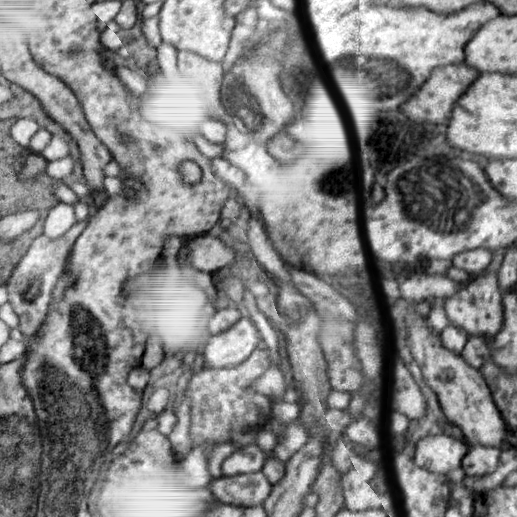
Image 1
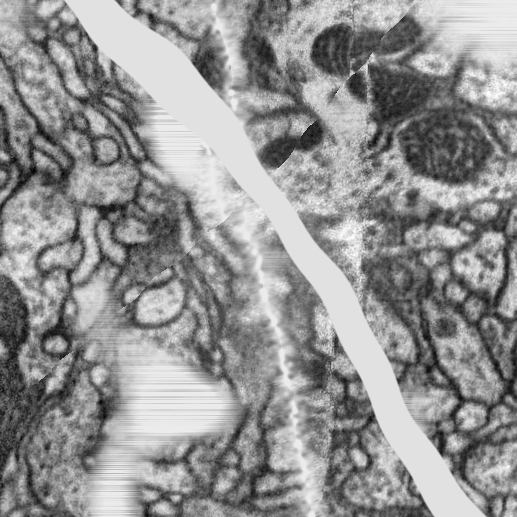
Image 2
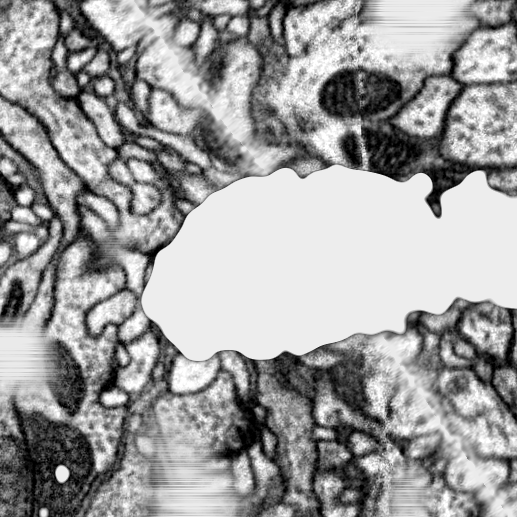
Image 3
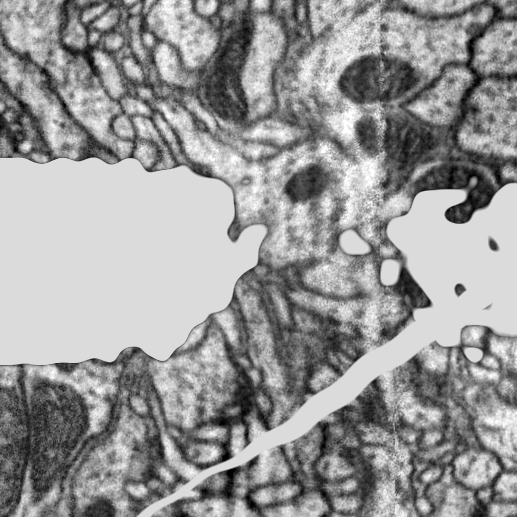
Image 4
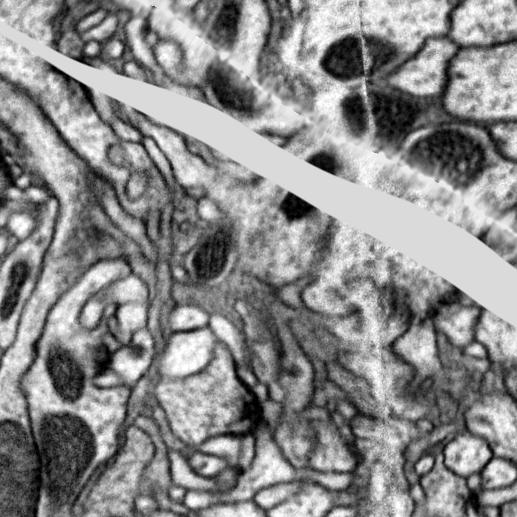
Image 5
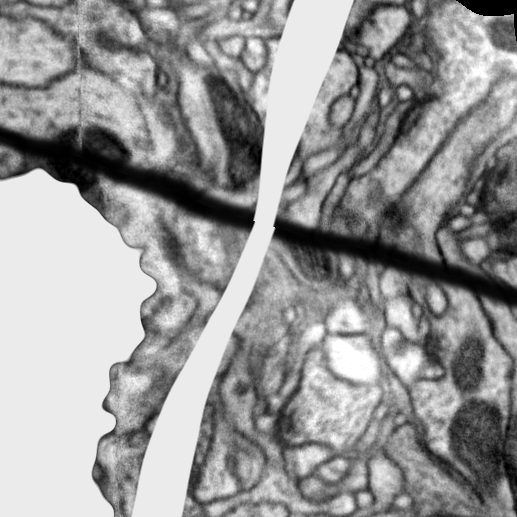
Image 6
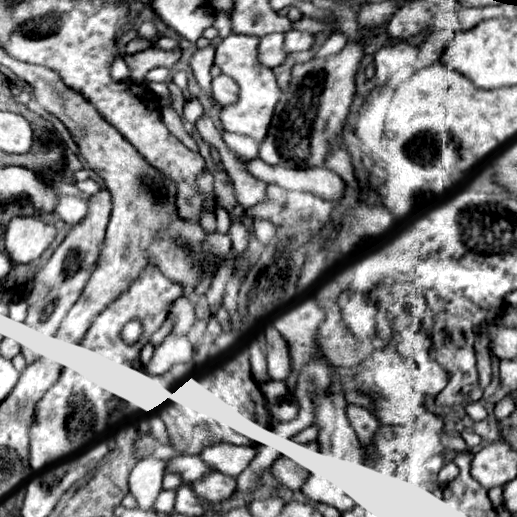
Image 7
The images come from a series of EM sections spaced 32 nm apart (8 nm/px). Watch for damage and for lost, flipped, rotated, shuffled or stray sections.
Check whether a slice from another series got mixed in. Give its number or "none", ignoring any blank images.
none

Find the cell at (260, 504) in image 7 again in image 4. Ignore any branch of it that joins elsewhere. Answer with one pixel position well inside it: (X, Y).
(275, 494)

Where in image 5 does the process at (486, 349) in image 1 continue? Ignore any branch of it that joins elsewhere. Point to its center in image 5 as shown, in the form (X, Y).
(494, 382)

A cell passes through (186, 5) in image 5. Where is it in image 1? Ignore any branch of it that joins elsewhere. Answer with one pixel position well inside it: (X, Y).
(235, 4)

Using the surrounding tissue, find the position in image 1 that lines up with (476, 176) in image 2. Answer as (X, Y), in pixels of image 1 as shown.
(468, 226)

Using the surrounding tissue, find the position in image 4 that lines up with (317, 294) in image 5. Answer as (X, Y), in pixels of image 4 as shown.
(318, 276)

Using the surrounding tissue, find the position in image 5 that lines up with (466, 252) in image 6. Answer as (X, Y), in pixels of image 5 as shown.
(29, 224)

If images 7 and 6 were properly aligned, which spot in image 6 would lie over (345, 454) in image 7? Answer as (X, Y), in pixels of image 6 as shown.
(215, 469)

